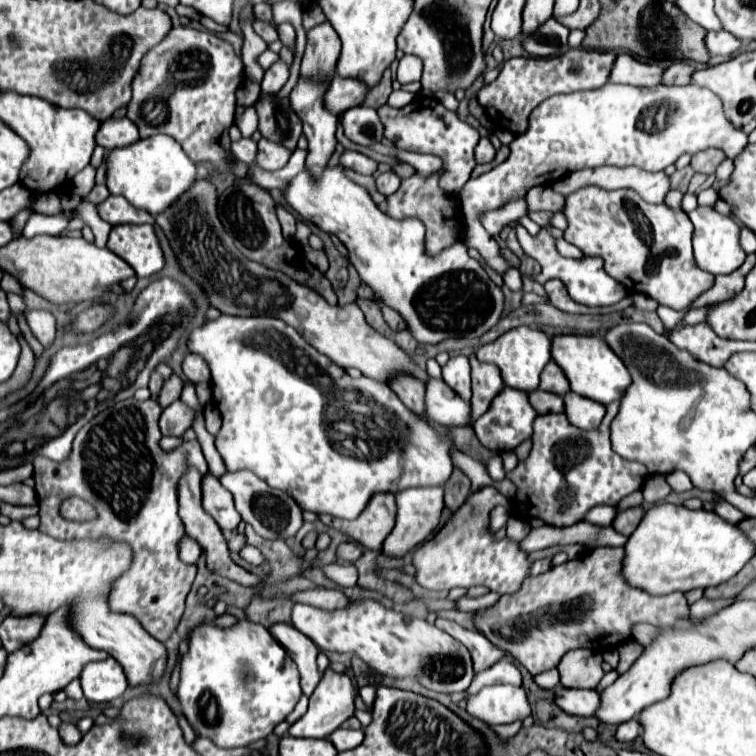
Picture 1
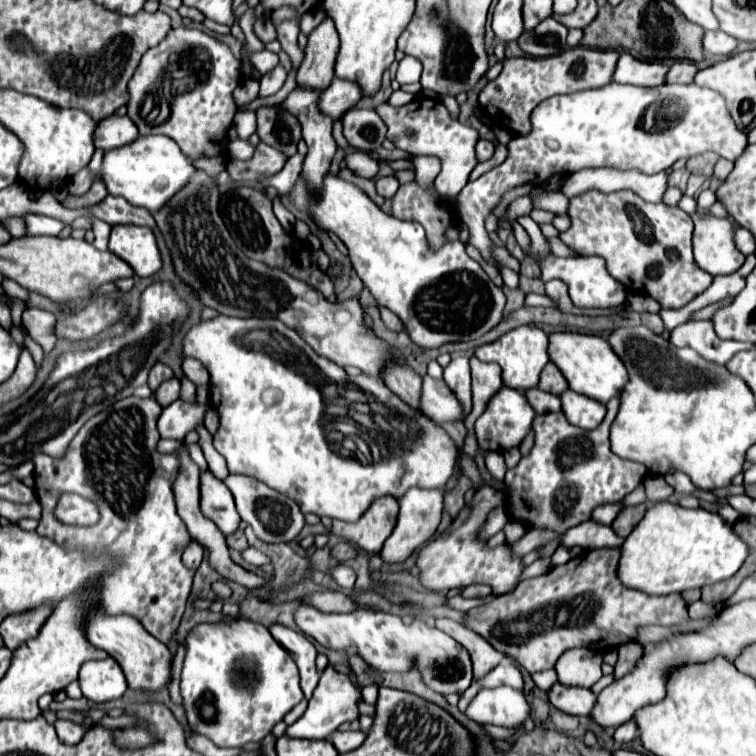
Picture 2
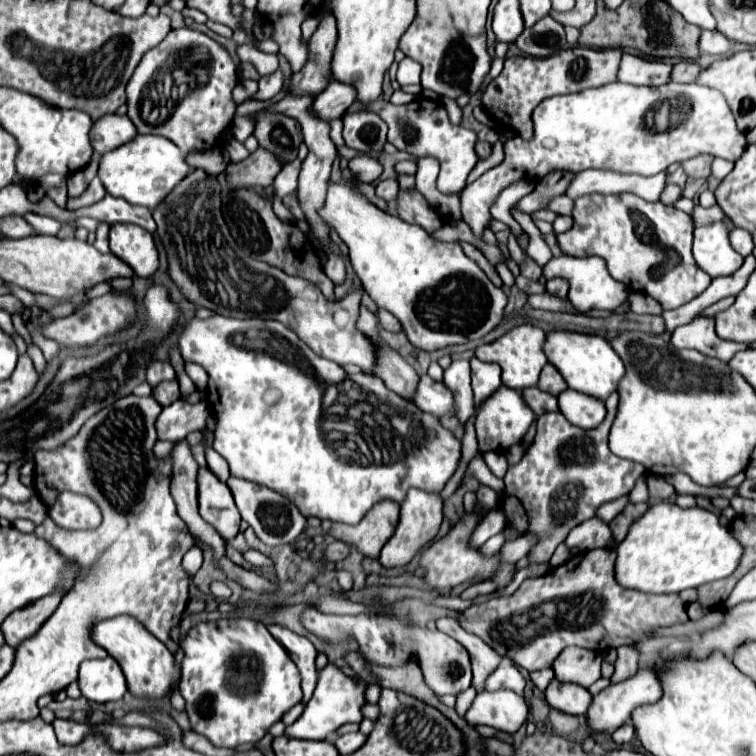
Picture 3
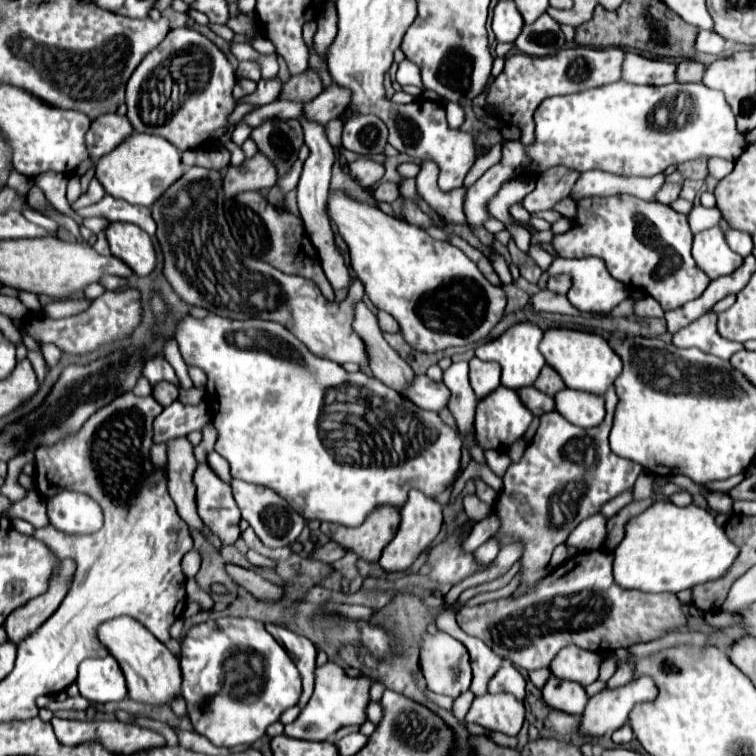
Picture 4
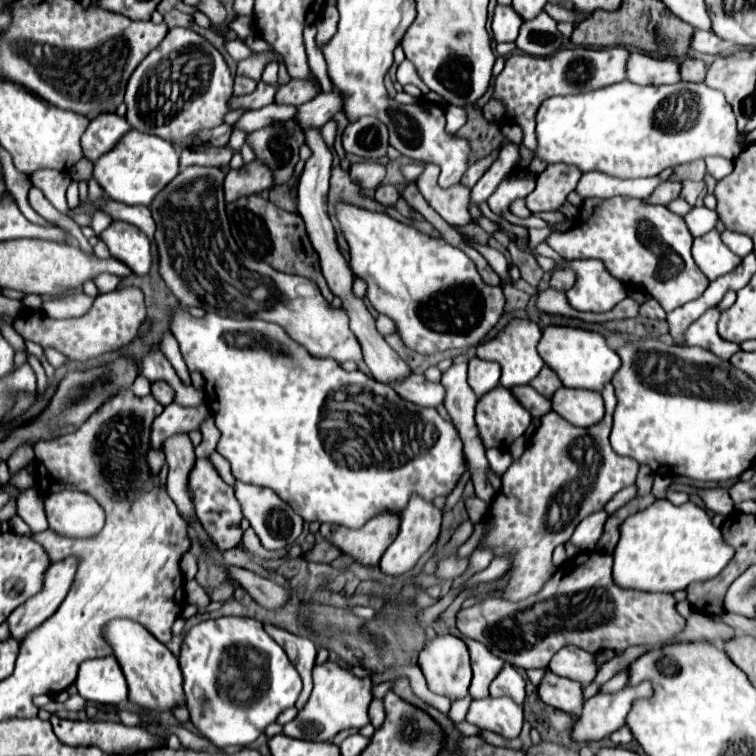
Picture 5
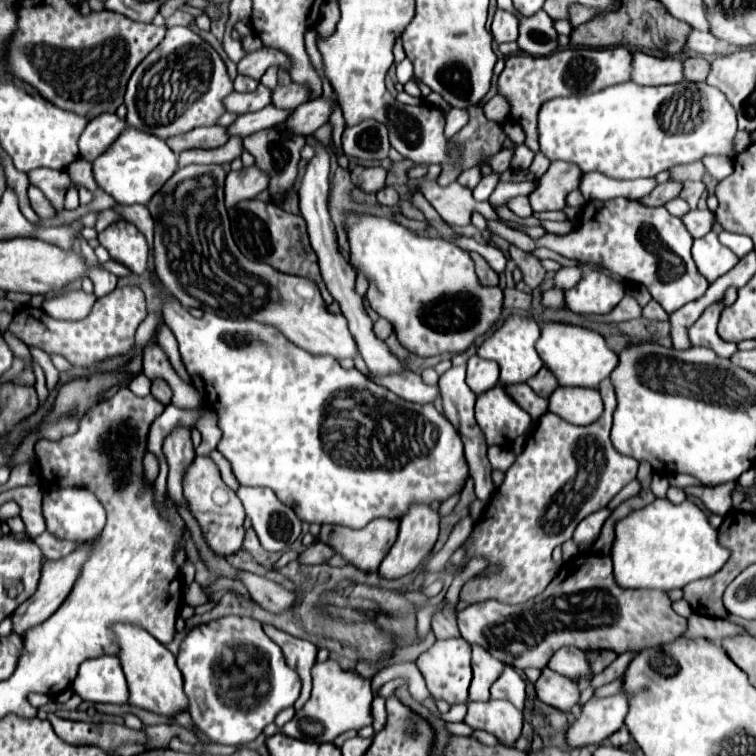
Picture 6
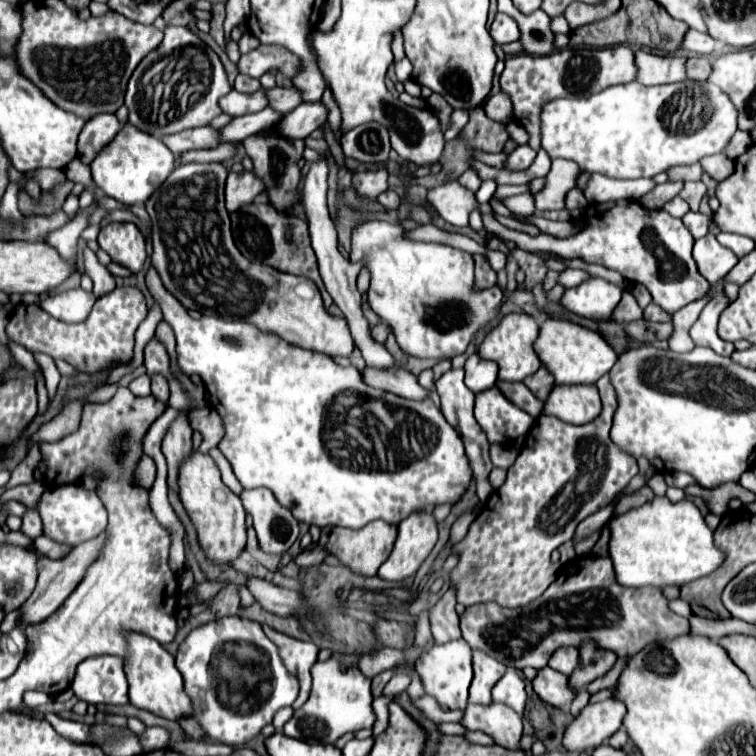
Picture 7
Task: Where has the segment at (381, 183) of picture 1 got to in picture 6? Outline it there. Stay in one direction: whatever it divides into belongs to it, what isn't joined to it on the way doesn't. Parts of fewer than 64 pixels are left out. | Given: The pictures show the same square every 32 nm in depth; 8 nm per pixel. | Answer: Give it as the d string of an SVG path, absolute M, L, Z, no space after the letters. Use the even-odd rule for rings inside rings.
M386 186L382 190L378 190L376 194L376 200L382 204L382 206L396 206L398 204L398 192L392 188L392 186Z

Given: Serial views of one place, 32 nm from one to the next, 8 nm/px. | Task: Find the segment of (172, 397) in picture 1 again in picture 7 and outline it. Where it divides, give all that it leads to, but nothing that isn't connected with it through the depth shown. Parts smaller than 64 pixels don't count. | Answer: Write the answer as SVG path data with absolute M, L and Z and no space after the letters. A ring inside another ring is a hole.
M152 376L152 396L156 396L160 402L168 404L170 388L168 388L168 382L164 380L164 376Z

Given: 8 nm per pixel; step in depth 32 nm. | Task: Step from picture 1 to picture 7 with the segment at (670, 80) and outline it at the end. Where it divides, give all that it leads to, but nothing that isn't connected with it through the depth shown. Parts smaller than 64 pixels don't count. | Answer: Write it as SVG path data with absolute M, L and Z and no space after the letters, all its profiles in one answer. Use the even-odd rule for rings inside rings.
M694 56L694 58L688 58L686 60L686 74L690 80L696 80L696 82L704 82L710 74L712 66L710 66L710 60L704 58L704 56Z

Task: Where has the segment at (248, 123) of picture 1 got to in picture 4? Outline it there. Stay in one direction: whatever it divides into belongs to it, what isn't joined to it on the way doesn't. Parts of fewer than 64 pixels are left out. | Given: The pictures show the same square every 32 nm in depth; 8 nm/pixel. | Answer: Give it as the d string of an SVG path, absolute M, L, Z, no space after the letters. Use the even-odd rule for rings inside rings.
M240 120L240 122L236 122L236 126L234 126L234 136L232 136L232 140L234 140L236 144L242 144L242 142L250 136L250 132L252 132L252 128L250 128L244 120Z

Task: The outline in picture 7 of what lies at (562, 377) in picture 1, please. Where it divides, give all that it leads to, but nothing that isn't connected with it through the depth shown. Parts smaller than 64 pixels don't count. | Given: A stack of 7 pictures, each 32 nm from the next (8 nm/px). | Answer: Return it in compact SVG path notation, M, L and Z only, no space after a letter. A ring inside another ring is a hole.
M542 366L534 376L528 376L528 380L524 380L524 384L540 398L540 400L546 400L548 394L552 392L552 388L556 386L554 382L554 376Z

